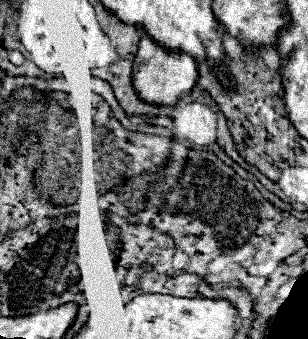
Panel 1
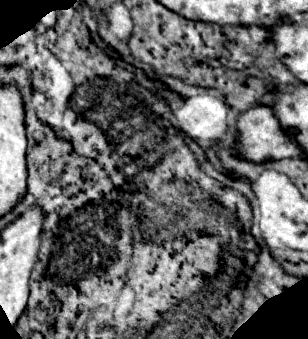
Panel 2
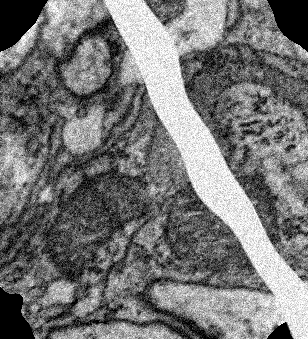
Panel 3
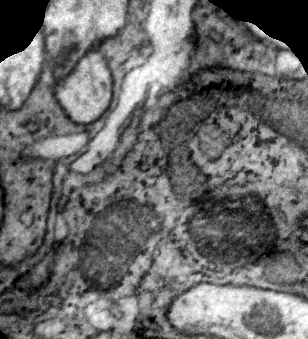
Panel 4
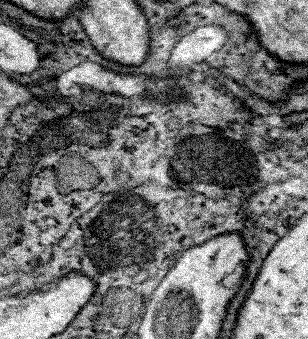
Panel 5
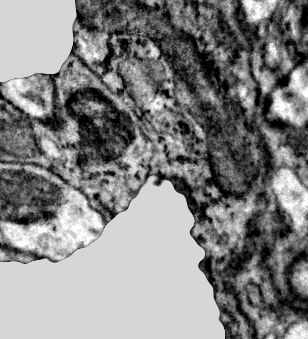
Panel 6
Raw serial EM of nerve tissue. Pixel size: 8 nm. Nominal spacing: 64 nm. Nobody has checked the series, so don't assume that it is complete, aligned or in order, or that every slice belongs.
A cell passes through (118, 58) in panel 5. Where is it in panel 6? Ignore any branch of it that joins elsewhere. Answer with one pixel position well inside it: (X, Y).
(307, 95)

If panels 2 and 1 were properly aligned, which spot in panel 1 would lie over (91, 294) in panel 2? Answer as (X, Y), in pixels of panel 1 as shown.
(11, 252)

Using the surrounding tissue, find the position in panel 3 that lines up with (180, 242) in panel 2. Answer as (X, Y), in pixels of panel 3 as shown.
(239, 128)

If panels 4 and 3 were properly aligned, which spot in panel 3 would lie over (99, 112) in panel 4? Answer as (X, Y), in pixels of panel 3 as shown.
(94, 82)

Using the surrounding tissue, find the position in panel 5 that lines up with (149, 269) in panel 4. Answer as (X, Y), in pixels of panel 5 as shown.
(212, 209)

